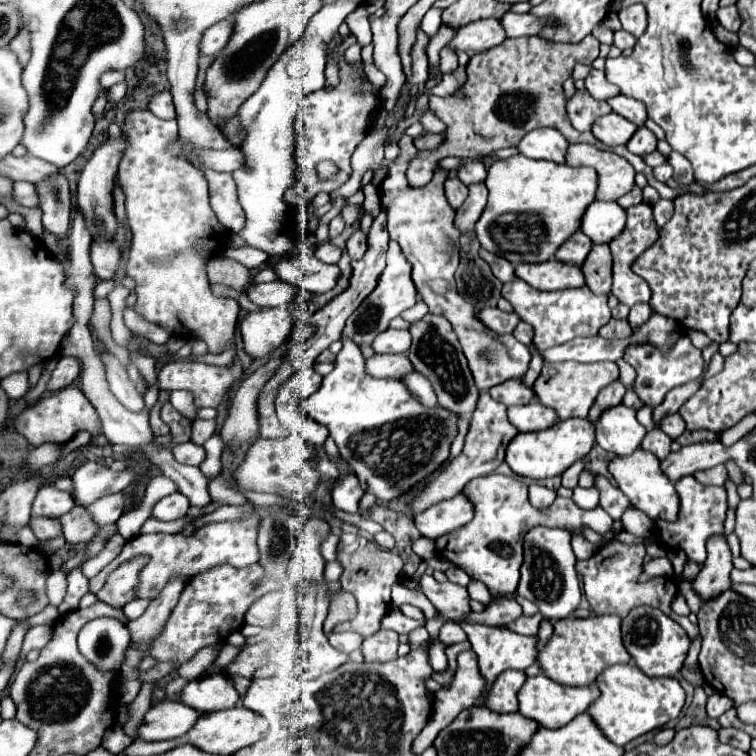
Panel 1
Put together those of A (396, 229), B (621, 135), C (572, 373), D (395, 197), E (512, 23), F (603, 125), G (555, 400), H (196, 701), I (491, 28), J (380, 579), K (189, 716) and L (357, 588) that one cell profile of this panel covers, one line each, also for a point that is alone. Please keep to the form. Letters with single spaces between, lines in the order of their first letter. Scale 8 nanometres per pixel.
A D
B F
C G
E
H
I
J L
K

